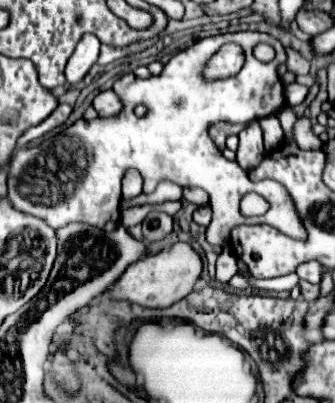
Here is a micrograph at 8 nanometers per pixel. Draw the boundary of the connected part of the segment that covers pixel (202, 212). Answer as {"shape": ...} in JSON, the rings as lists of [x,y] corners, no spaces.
{"shape":[[[209,205],[198,207],[192,218],[199,226],[207,227],[210,219],[212,219],[212,209],[210,209]]]}

